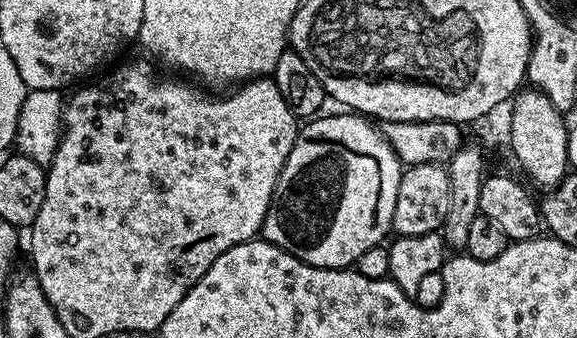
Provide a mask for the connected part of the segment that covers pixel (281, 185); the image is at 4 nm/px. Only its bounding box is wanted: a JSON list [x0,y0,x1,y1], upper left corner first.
[261,114,405,269]

